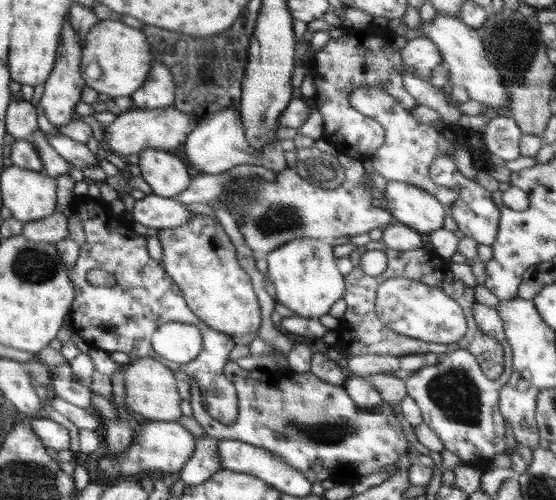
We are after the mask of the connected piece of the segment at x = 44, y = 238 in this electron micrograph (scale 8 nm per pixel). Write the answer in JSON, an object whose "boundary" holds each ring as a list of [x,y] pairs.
{"boundary":[[[55,209],[55,212],[45,220],[29,221],[23,225],[20,235],[35,243],[48,242],[57,245],[57,242],[69,237],[68,218]]]}

